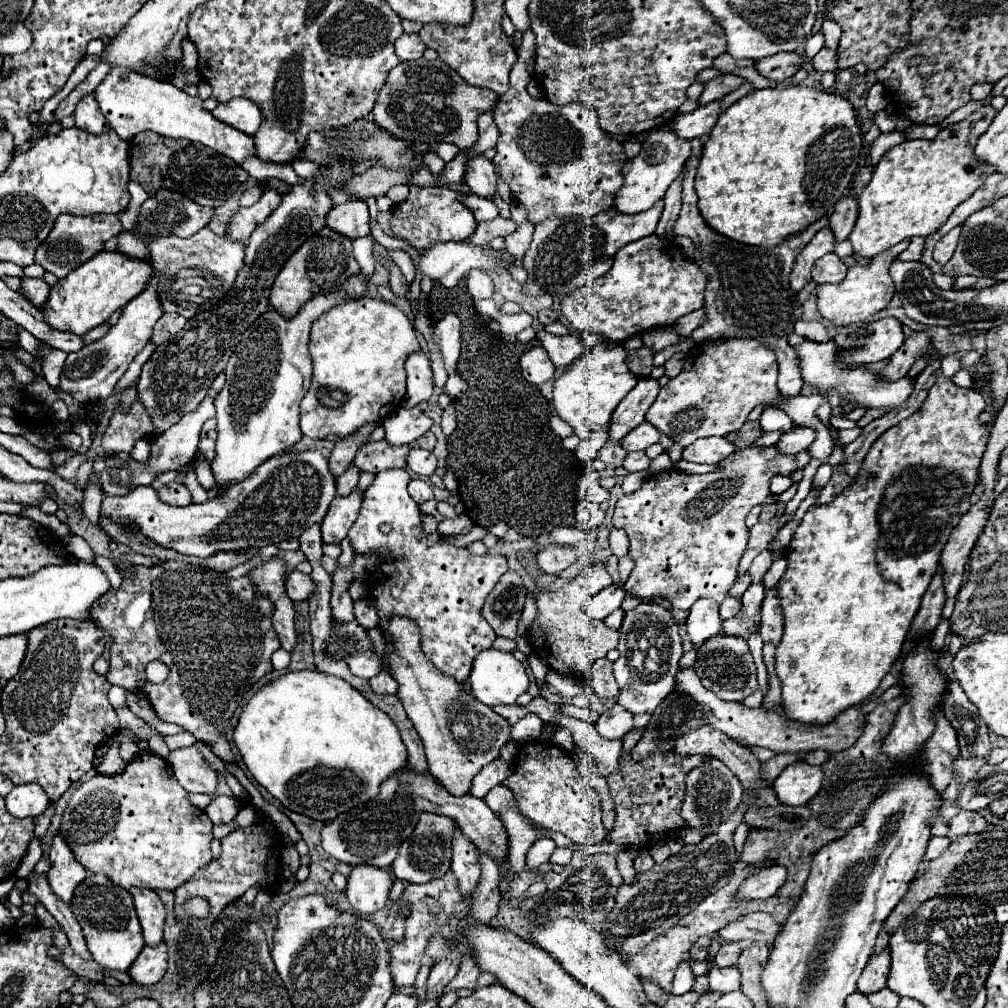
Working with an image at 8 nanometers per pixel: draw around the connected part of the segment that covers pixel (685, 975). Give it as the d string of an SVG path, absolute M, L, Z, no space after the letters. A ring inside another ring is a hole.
M681 961L675 969L675 979L673 979L673 989L671 991L675 995L683 995L683 993L691 991L693 981L695 981L695 975L691 971L691 965L687 961Z

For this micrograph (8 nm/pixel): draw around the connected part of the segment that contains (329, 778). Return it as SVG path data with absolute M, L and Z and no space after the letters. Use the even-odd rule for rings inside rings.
M293 671L293 673L285 673L281 677L277 677L275 681L271 681L269 685L265 685L263 689L259 689L251 699L249 703L243 707L243 713L239 717L239 723L233 731L233 741L249 769L249 773L257 779L259 785L263 785L275 799L279 799L287 809L295 811L295 813L303 813L311 819L319 819L319 821L333 821L337 815L353 809L353 807L359 807L359 803L367 803L371 799L375 799L379 795L379 785L393 777L397 771L401 771L403 767L407 767L407 749L399 737L399 729L395 727L395 723L391 721L391 717L387 713L383 713L381 709L377 709L373 703L369 703L357 689L353 689L347 681L339 679L339 677L333 677L333 675L327 675L327 673L321 673L321 671Z

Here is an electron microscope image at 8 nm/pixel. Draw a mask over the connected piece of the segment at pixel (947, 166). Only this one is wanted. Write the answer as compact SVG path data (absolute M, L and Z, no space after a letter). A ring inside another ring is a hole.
M985 105L965 121L951 123L935 139L909 139L889 149L873 169L873 179L857 195L859 217L849 235L853 251L861 257L875 257L907 237L927 237L947 221L953 209L969 199L991 173L991 165L973 155L975 141L993 121L997 111Z

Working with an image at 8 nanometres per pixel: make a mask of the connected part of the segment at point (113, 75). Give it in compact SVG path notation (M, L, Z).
M131 67L111 69L111 73L105 77L105 81L95 89L95 97L99 101L103 115L109 121L109 125L123 139L131 139L139 131L155 131L155 133L159 133L163 137L171 137L171 139L199 141L199 143L215 149L217 153L231 157L239 165L249 157L257 157L253 137L215 119L213 113L203 107L201 97L191 97L189 93L177 89L175 85L171 85L167 81L165 81L165 85L157 85L155 79L139 75Z

